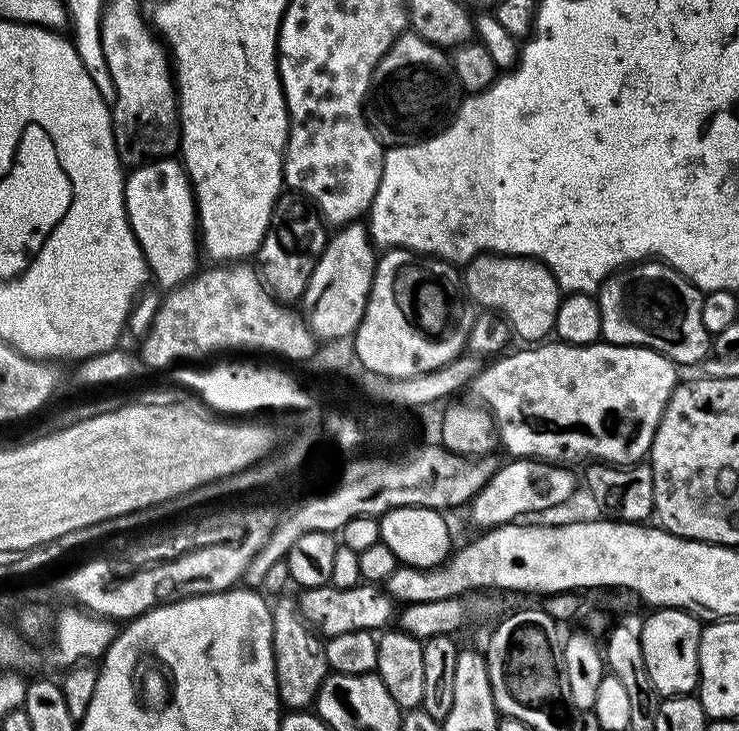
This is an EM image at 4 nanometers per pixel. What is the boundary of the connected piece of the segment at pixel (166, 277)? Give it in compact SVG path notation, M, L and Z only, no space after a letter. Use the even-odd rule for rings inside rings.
M176 158L149 160L133 167L127 173L124 182L124 205L132 232L140 249L144 251L144 261L148 264L151 279L157 280L164 290L171 290L187 284L197 275L196 252L198 256L198 217L196 215L196 198L192 194L192 184L188 181L188 173L184 165Z

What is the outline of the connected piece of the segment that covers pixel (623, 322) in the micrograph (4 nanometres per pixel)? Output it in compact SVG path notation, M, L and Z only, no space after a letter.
M655 258L641 260L612 273L600 286L601 337L609 344L653 348L673 364L700 366L710 356L713 337L703 321L704 296L691 280Z

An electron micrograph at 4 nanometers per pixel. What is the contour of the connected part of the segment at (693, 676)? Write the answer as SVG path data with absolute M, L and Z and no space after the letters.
M662 608L649 613L644 625L639 625L638 628L648 681L664 698L691 693L697 687L700 678L701 621L693 613L682 608Z

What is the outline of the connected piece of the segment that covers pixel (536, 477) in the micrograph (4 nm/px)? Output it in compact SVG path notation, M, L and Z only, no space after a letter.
M511 459L503 463L485 487L475 493L472 518L476 525L482 526L481 529L489 530L513 523L530 512L550 510L573 496L578 482L572 472L575 471L540 460Z

